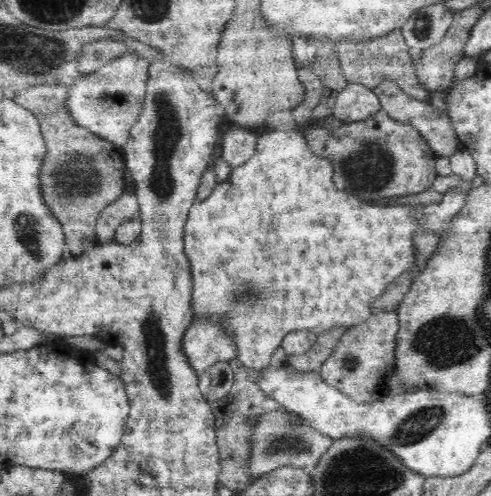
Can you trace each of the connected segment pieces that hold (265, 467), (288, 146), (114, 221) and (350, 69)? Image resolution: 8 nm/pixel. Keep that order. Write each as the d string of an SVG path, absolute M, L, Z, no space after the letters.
M266 412L258 418L254 430L252 430L252 448L250 448L250 460L248 471L253 480L259 476L268 475L280 467L302 467L306 473L311 473L316 468L322 455L332 446L333 439L324 436L315 428L309 426L305 419L290 412Z
M267 130L259 134L254 156L251 156L250 160L246 160L242 166L234 168L224 182L217 183L216 188L206 200L196 202L189 209L188 220L184 227L184 252L190 262L192 281L194 281L193 295L191 296L191 312L193 312L194 319L206 316L206 314L207 316L214 314L217 320L221 320L221 328L227 330L227 333L234 337L234 343L236 343L236 349L238 349L238 360L246 368L262 371L270 366L272 354L281 347L282 342L290 332L309 330L316 334L316 338L318 338L330 328L345 326L347 330L350 330L350 328L366 322L372 314L376 313L370 309L370 304L376 298L380 298L390 284L396 283L403 275L417 268L413 240L417 233L421 228L426 228L426 231L436 233L442 240L442 237L452 227L454 218L466 205L466 196L467 192L458 189L458 187L452 187L443 194L442 201L439 204L428 204L428 206L418 206L418 204L385 206L353 199L351 194L335 186L333 182L333 163L314 154L310 150L306 137L300 130Z
M124 191L118 200L106 206L100 212L96 226L97 241L100 245L111 244L115 241L117 228L126 222L139 218L140 204L136 193Z
M396 29L384 36L372 39L358 40L358 42L335 43L335 52L348 83L363 84L369 89L378 86L384 79L394 80L408 95L416 100L426 101L430 92L420 86L414 71L414 62L408 51L408 45L403 37L402 29Z

